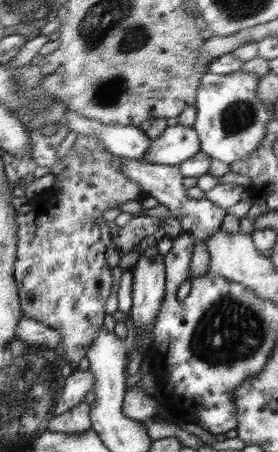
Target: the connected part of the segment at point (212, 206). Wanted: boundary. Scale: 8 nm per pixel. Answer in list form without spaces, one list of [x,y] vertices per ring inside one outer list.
[[[123,157],[119,170],[123,174],[129,175],[135,182],[139,182],[139,186],[143,188],[147,196],[153,196],[157,199],[158,204],[166,206],[173,217],[177,217],[182,222],[183,229],[191,234],[195,240],[205,241],[209,235],[213,235],[221,231],[221,224],[227,214],[224,208],[220,208],[213,201],[203,199],[191,199],[187,196],[187,189],[183,184],[183,174],[179,170],[179,165],[171,166],[171,164],[153,164],[147,160],[137,160]]]

